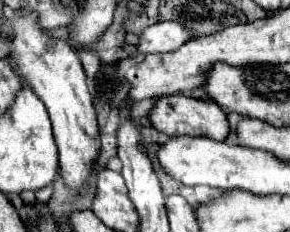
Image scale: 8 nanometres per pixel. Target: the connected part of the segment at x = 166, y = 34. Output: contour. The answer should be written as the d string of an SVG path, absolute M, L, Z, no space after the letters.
M158 22L144 30L140 38L138 52L166 54L178 50L184 42L192 38L192 32L184 28L180 22Z

